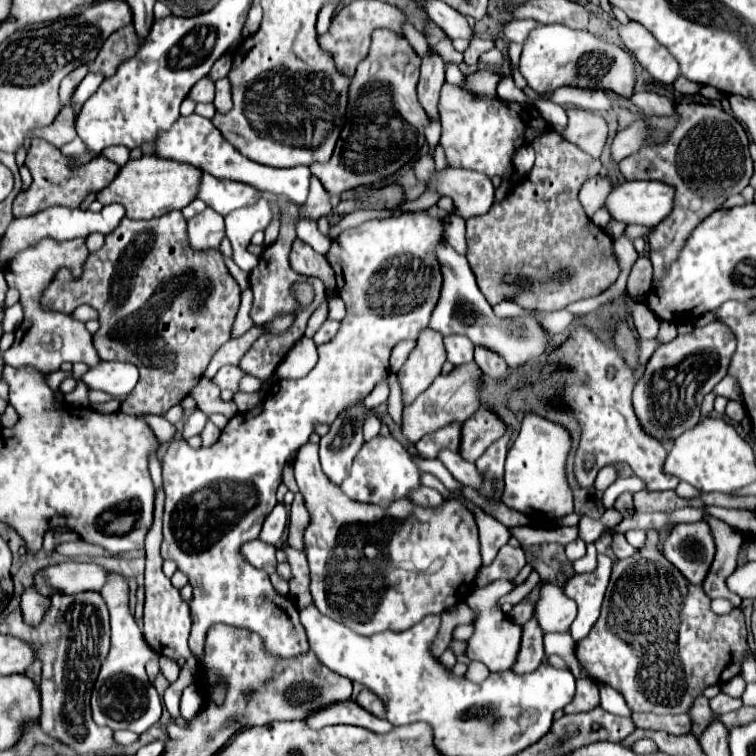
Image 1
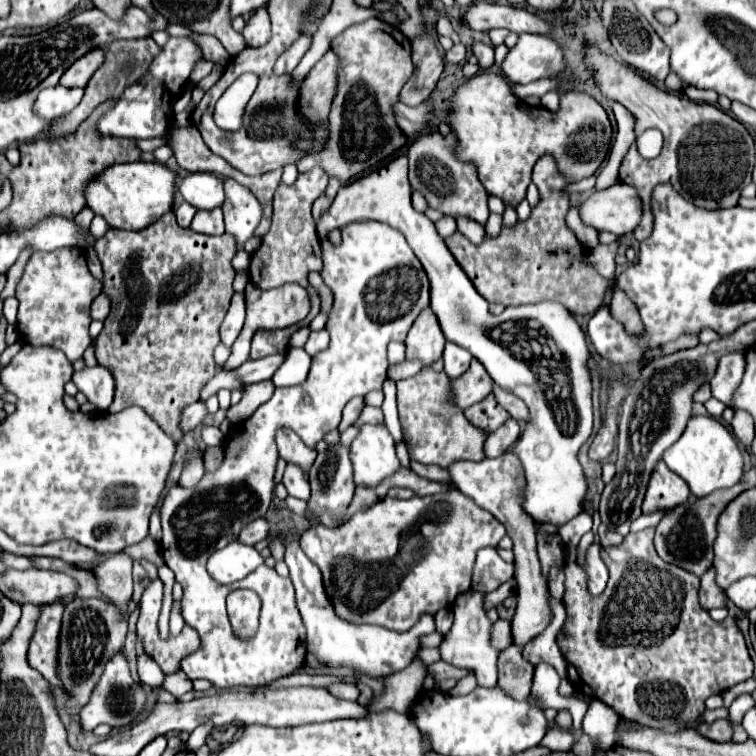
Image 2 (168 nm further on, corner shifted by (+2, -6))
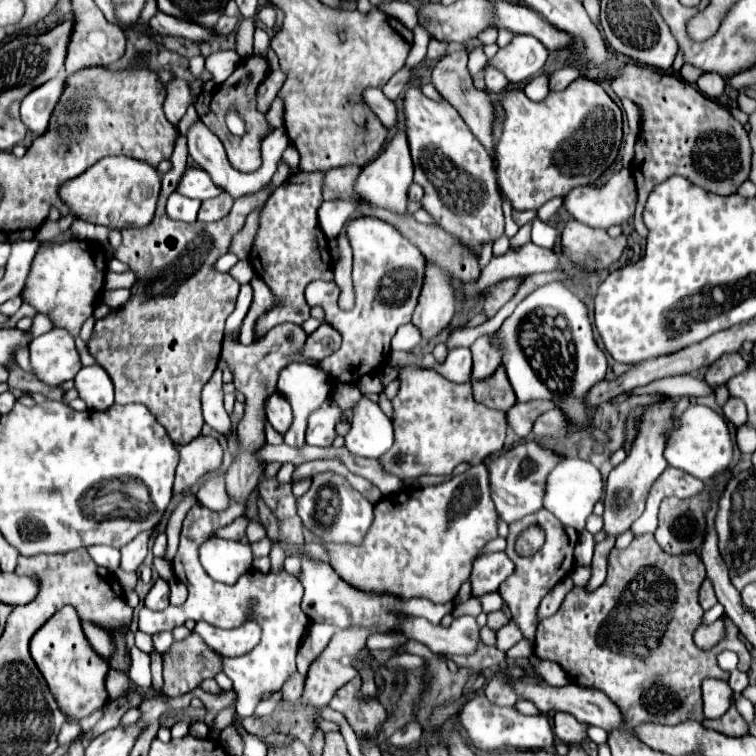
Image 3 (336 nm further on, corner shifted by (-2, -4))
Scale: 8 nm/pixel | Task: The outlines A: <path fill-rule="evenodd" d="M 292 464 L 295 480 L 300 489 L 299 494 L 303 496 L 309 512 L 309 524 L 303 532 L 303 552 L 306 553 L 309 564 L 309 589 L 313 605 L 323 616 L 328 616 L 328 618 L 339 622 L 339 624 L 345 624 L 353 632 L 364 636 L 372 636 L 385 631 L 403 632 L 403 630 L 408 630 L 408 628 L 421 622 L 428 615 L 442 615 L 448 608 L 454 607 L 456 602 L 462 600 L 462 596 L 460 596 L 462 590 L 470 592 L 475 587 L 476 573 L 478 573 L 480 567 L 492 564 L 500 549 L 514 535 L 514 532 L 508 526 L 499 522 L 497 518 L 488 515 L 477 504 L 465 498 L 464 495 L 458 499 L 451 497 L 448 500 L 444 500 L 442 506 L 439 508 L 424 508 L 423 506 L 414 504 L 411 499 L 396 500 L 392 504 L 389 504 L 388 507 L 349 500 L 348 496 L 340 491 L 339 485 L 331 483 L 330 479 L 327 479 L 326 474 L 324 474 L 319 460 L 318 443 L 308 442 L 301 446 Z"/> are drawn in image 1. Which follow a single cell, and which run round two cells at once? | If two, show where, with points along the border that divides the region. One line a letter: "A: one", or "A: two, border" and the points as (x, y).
A: two, border (456, 499), (465, 506), (474, 518), (478, 531), (478, 544), (482, 564)

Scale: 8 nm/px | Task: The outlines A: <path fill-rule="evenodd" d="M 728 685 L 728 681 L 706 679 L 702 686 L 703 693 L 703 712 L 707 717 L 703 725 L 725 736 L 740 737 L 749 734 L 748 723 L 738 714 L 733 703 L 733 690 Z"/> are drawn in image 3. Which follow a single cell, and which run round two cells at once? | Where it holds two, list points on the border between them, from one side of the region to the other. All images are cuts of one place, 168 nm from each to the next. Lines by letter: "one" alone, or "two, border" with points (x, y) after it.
A: two, border (732, 702), (730, 707), (720, 717), (707, 719)

